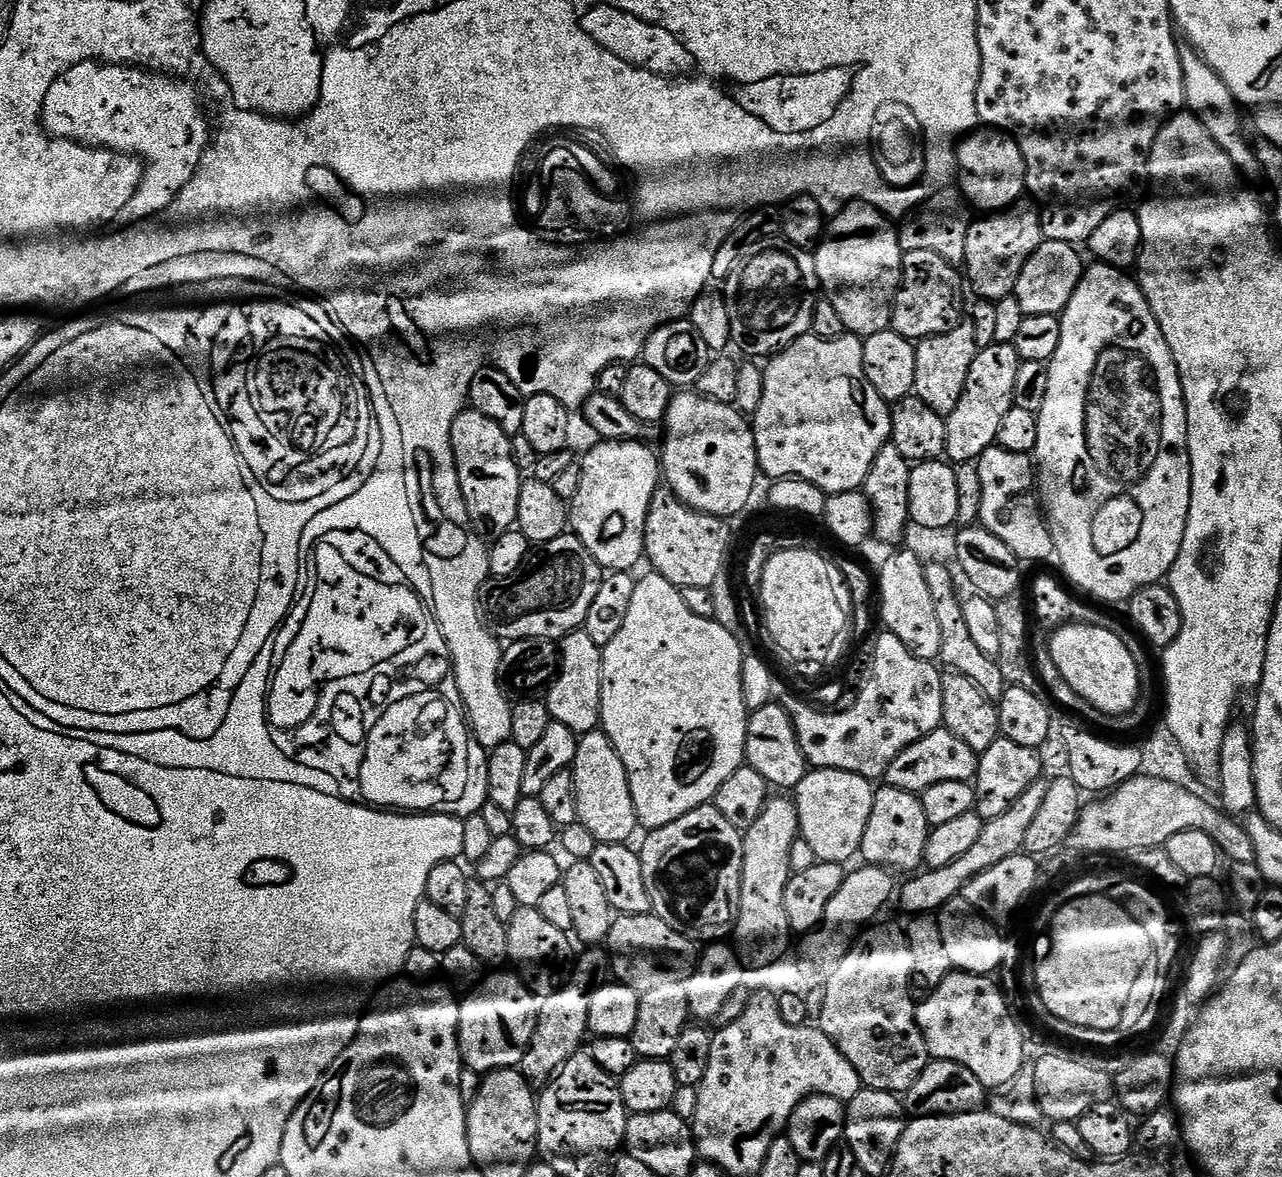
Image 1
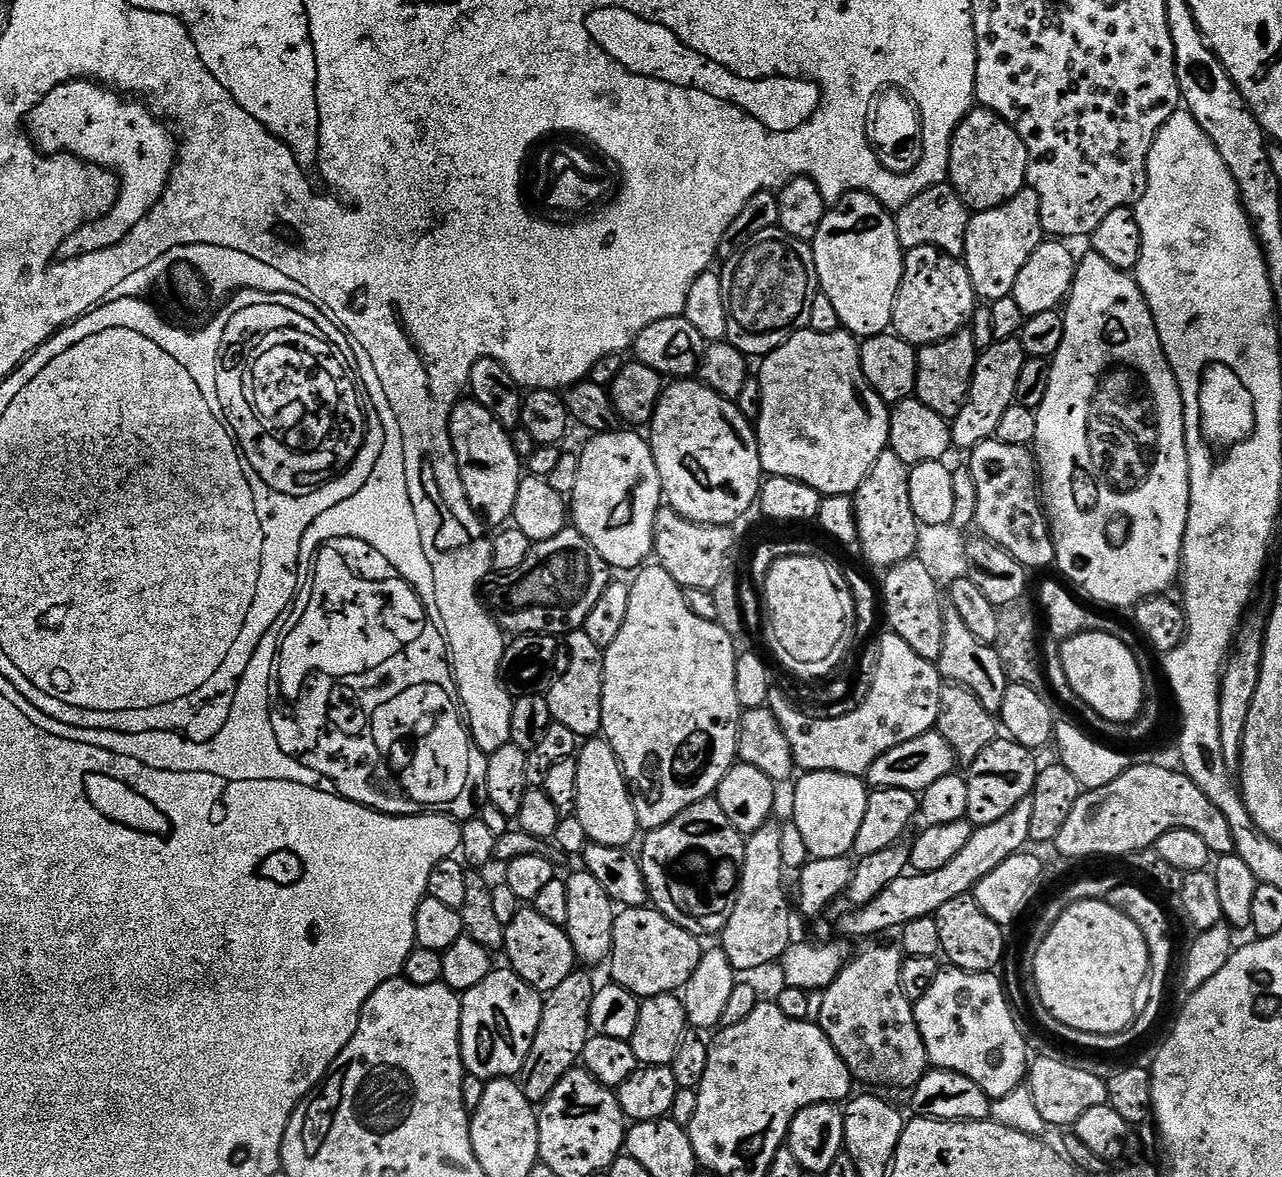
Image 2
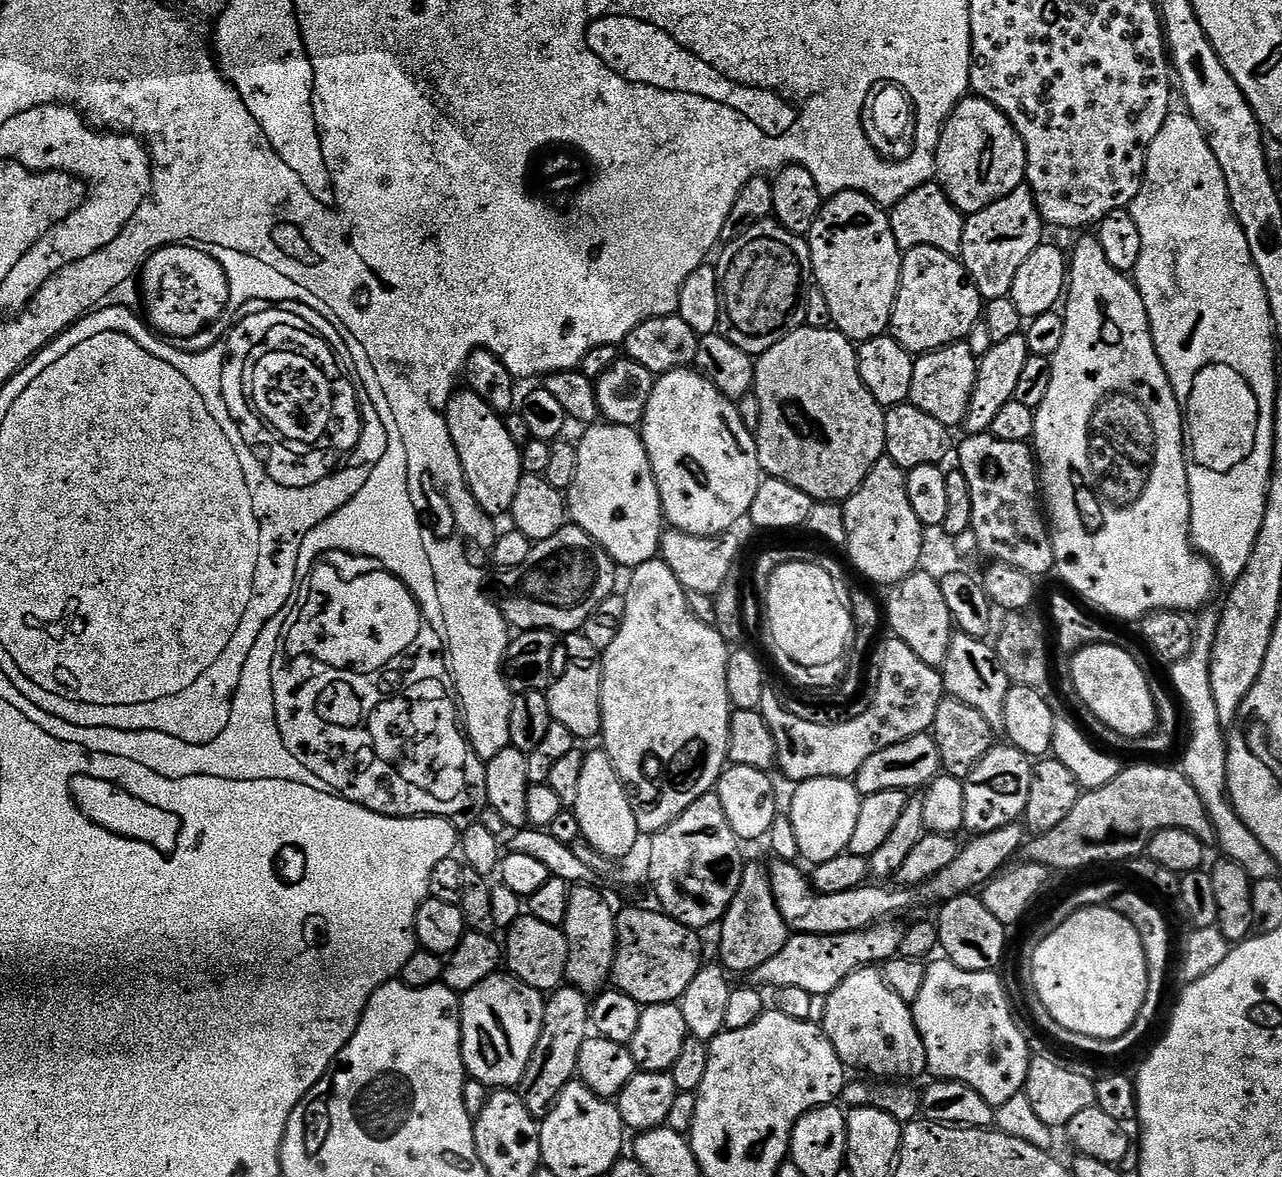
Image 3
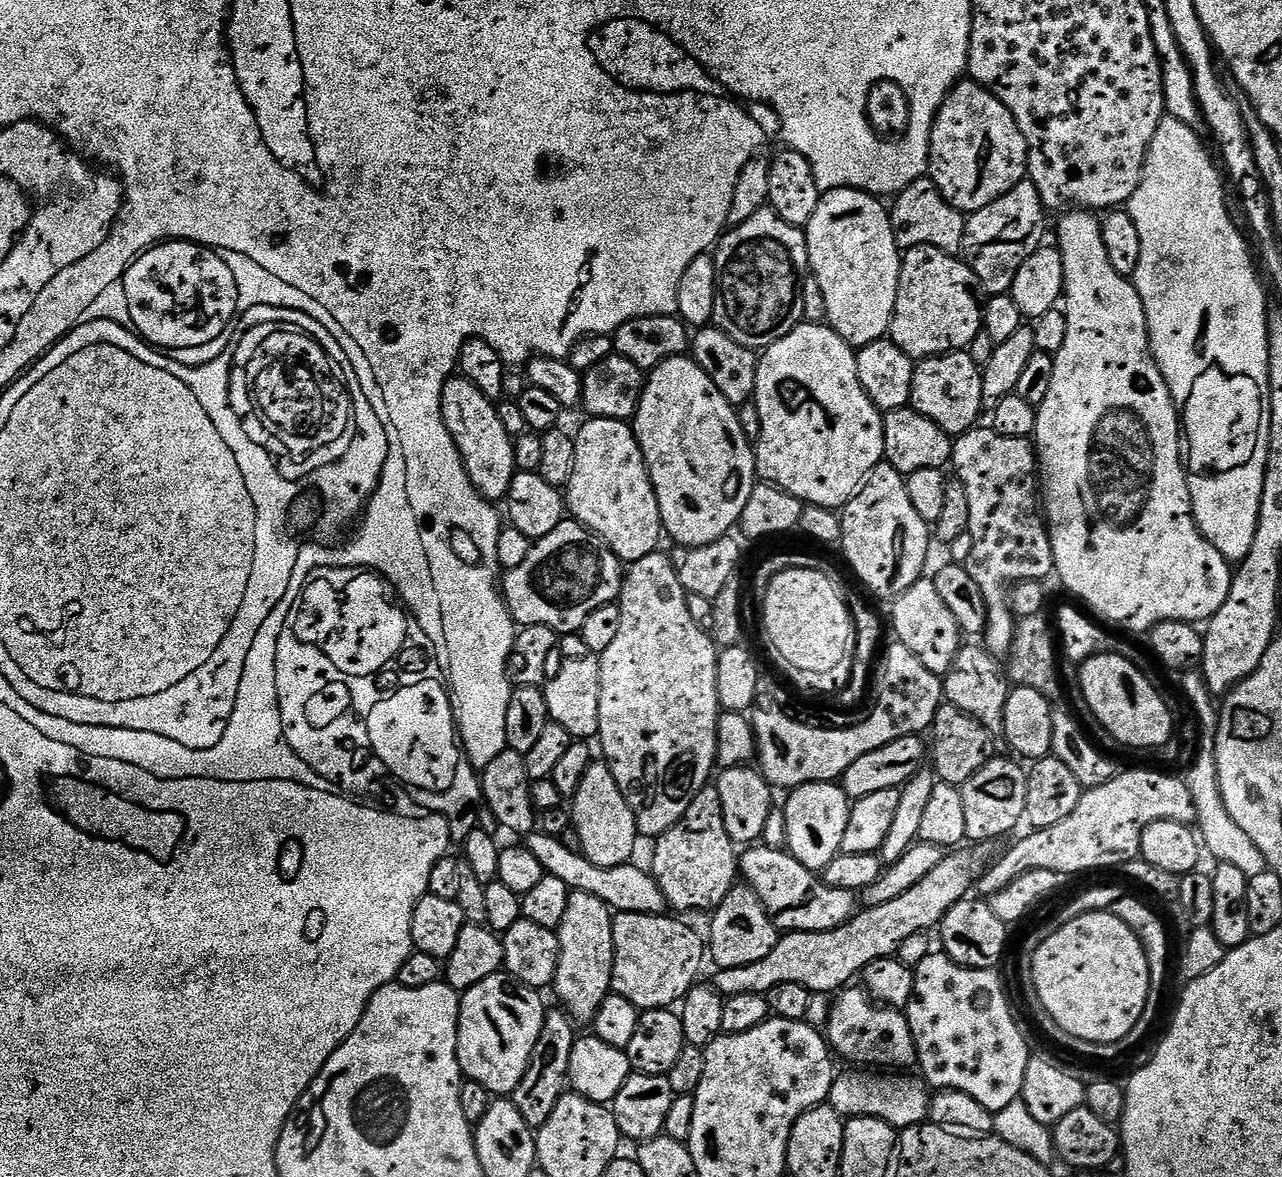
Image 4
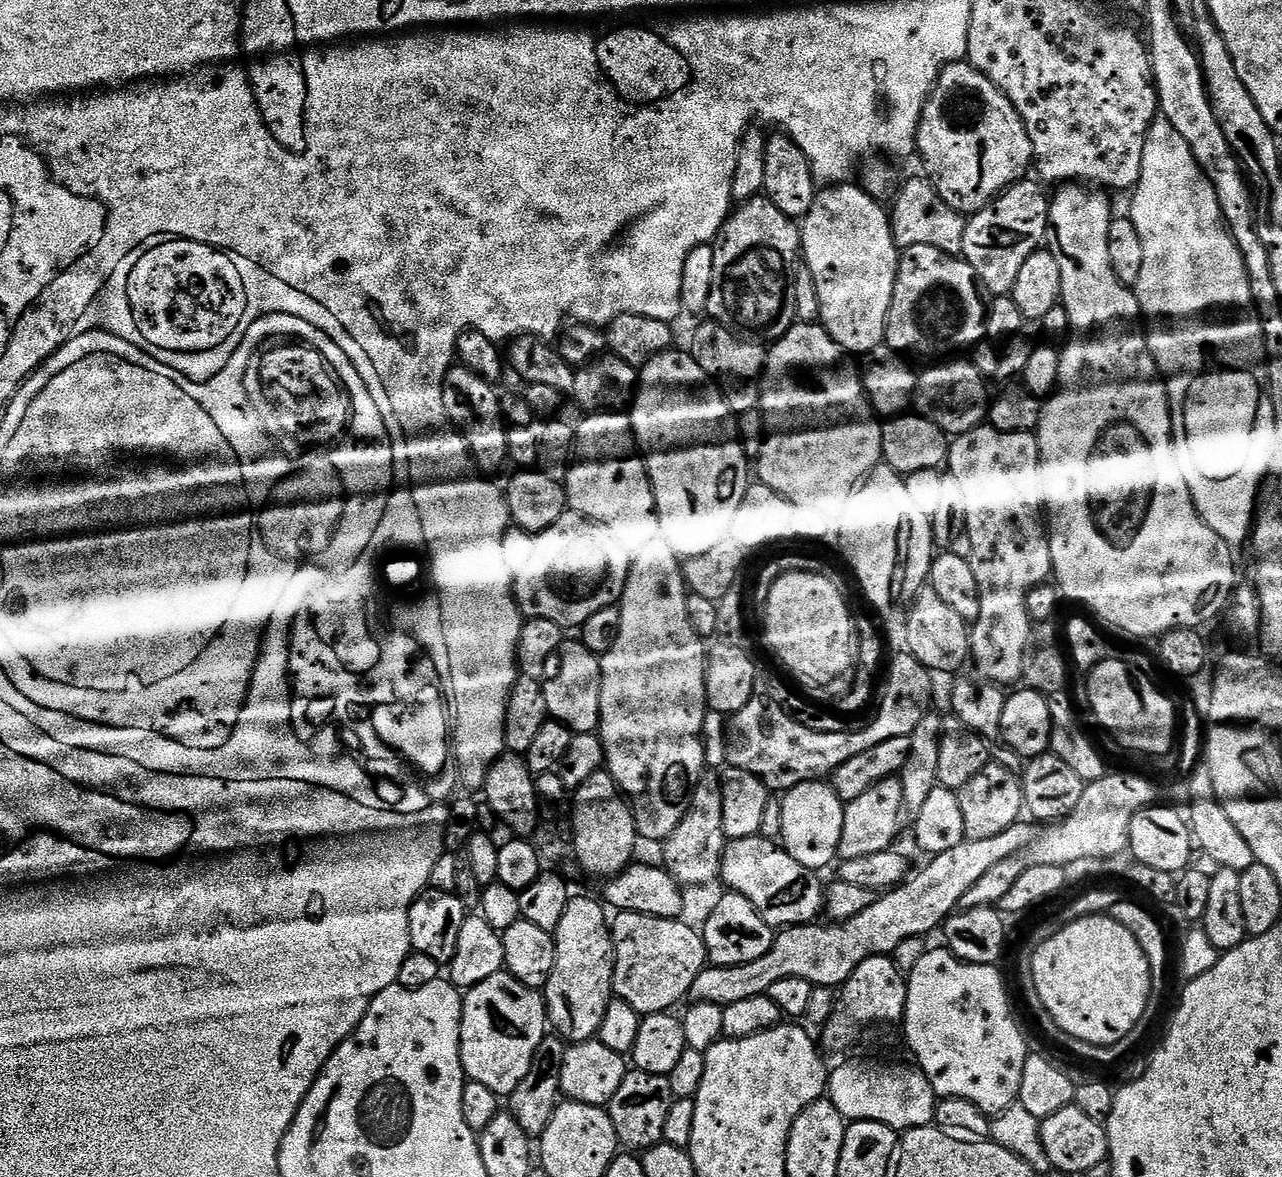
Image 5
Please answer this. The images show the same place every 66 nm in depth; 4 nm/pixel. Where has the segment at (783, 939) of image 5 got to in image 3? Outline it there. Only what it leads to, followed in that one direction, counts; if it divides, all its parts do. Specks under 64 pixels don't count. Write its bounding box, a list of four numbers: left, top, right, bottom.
[754,922,904,997]

